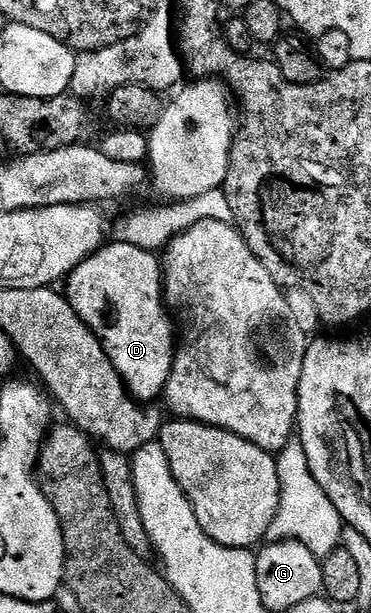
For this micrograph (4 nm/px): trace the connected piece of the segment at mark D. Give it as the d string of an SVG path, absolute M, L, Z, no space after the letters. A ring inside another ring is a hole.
M107 243L70 271L64 295L102 341L131 396L139 402L157 401L154 399L165 393L172 374L176 347L176 328L164 299L159 257L131 244Z

